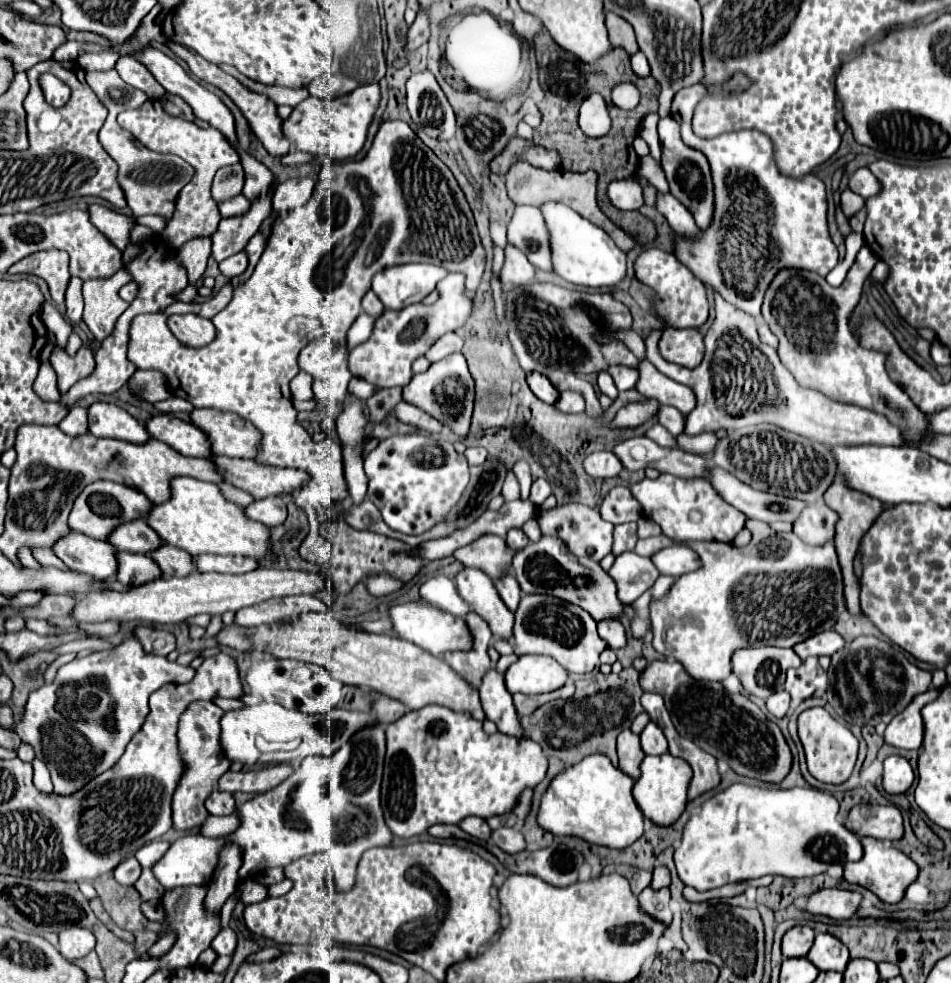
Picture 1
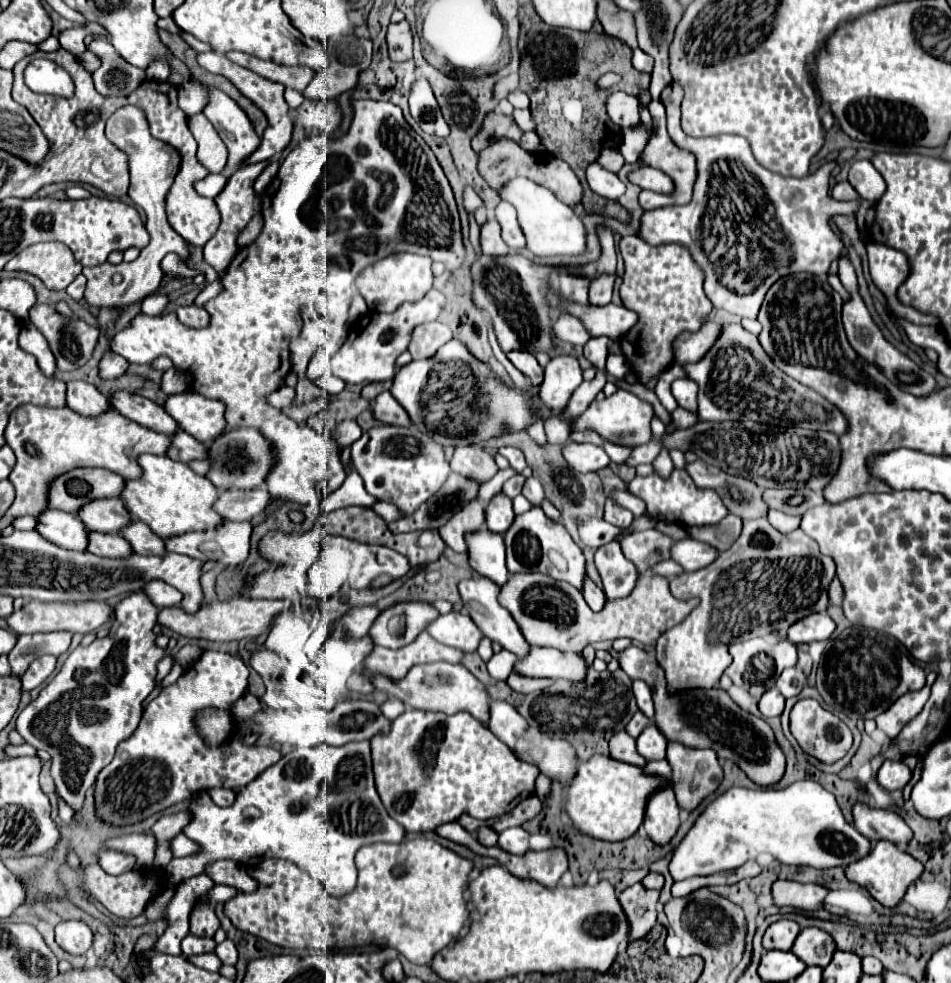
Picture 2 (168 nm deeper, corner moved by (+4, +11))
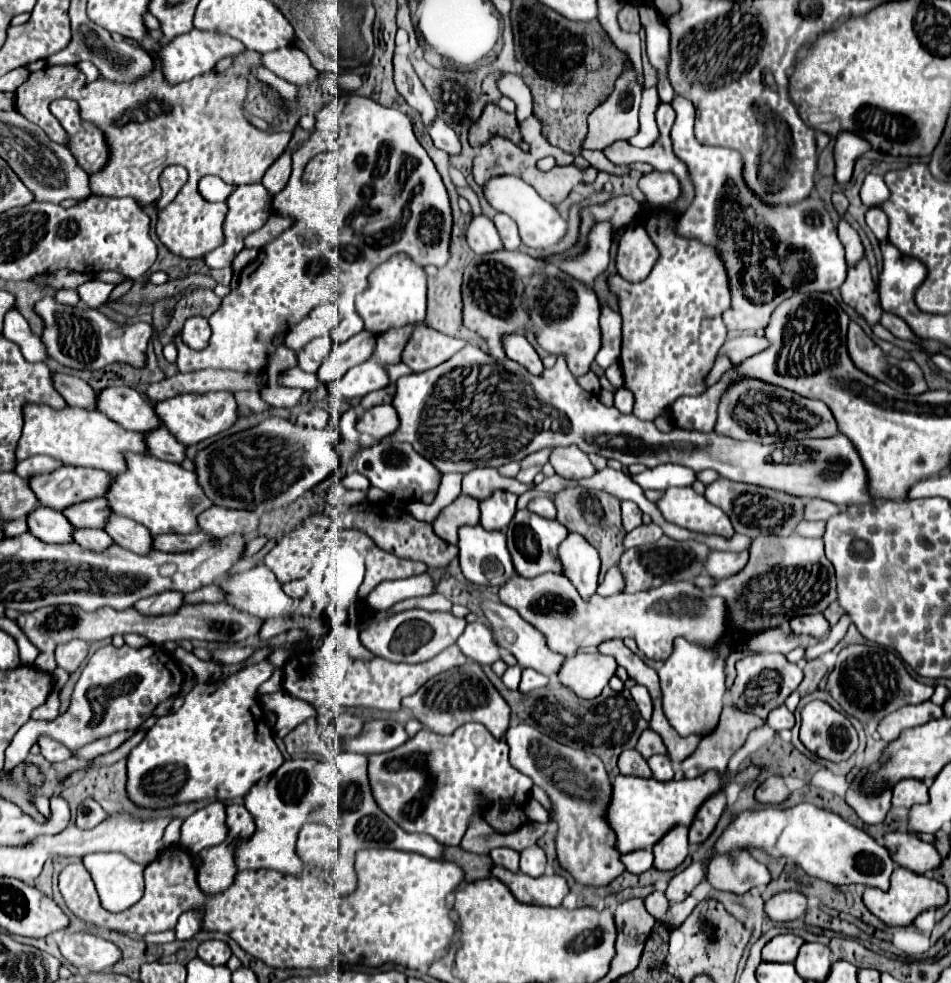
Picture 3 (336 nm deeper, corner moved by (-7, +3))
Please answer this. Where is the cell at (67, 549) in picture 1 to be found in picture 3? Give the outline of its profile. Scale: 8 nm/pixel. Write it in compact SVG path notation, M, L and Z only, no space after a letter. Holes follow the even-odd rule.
M38 506L28 516L28 528L34 536L50 544L72 544L74 542L74 526L62 512L52 508Z

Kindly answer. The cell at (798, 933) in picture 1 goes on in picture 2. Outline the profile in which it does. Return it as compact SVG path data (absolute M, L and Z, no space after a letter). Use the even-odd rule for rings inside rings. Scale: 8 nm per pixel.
M779 920L775 924L771 924L765 934L763 934L763 948L765 950L791 950L797 934L799 934L799 926L793 920Z

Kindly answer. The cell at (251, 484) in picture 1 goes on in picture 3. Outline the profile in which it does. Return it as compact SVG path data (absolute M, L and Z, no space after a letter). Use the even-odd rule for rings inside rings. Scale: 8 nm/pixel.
M160 428L154 430L146 436L146 442L150 446L150 454L164 460L164 462L174 462L174 464L182 464L186 458L186 446L182 442L176 440L176 436L172 436L172 432L168 432L168 428Z

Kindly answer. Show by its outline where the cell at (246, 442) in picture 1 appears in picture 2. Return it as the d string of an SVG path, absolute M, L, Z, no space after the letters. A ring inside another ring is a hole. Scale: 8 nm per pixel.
M197 392L167 396L165 412L177 422L181 430L199 442L213 440L225 430L225 404L219 400L209 400Z

